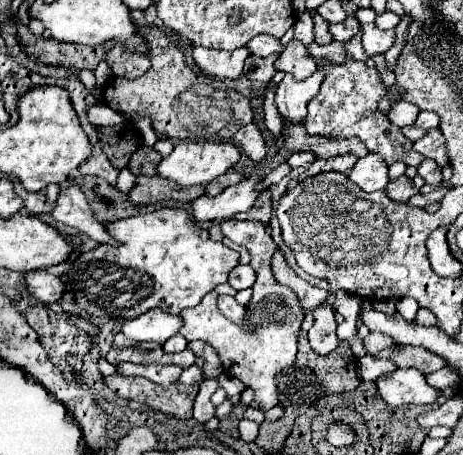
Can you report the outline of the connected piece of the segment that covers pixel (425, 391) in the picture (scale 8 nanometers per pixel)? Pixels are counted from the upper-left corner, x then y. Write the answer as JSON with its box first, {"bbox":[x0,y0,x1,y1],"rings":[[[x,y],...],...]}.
{"bbox":[376,367,440,407],"rings":[[[410,367],[410,369],[396,369],[392,373],[380,375],[376,379],[380,397],[392,405],[392,407],[400,407],[400,405],[408,405],[408,403],[416,403],[416,405],[428,405],[428,403],[436,403],[440,391],[430,387],[426,383],[426,377]]]}

